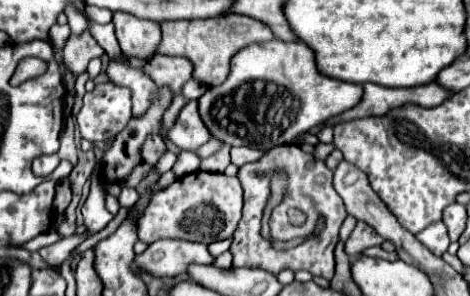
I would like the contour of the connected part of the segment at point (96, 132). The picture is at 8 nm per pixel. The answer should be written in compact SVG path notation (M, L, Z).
M107 81L107 83L97 83L91 93L85 93L83 107L77 113L77 125L79 125L83 139L91 139L93 143L111 141L119 131L125 129L131 117L133 117L131 115L131 91L127 87Z

